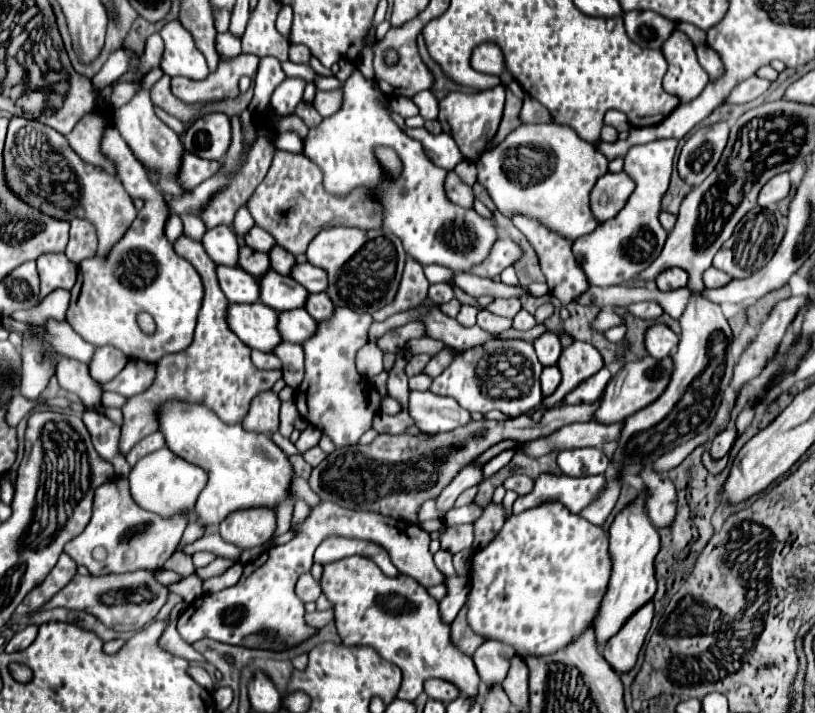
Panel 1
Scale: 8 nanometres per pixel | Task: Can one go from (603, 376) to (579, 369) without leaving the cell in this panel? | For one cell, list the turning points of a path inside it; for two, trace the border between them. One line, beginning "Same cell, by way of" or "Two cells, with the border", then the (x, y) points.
Two cells, with the border (563, 400), (572, 389), (575, 389), (575, 386), (578, 386), (588, 377), (595, 375), (605, 366)

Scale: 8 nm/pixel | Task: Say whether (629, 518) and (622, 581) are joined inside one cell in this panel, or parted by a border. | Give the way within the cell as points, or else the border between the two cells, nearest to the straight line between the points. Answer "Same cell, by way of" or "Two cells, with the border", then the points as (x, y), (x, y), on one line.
Same cell, by way of (630, 549)

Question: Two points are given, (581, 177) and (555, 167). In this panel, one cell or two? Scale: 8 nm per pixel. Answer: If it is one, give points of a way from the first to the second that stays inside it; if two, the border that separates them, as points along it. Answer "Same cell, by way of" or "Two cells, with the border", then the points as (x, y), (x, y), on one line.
Same cell, by way of (566, 179)

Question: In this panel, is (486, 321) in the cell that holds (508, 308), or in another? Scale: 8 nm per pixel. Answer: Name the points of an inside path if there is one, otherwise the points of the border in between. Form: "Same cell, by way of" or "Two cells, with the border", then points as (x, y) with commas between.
Two cells, with the border (488, 308), (488, 311), (491, 311), (492, 313), (499, 315), (500, 317), (505, 317), (513, 320)

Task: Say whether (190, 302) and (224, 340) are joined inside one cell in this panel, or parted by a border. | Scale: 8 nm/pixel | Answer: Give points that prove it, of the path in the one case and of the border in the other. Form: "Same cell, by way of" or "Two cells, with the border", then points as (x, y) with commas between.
Two cells, with the border (182, 352), (193, 341), (198, 313), (203, 299), (201, 277), (198, 275), (198, 272), (195, 272), (194, 267), (190, 263)

